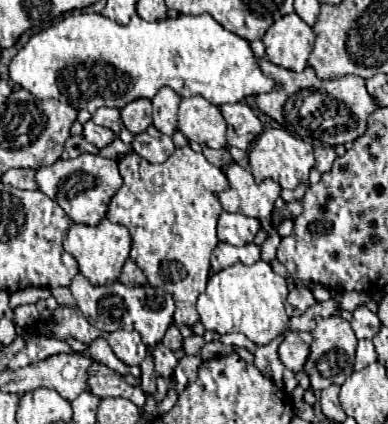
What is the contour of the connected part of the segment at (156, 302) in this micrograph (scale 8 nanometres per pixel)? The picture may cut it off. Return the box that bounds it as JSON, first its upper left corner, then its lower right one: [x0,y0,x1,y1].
[70,274,174,346]

